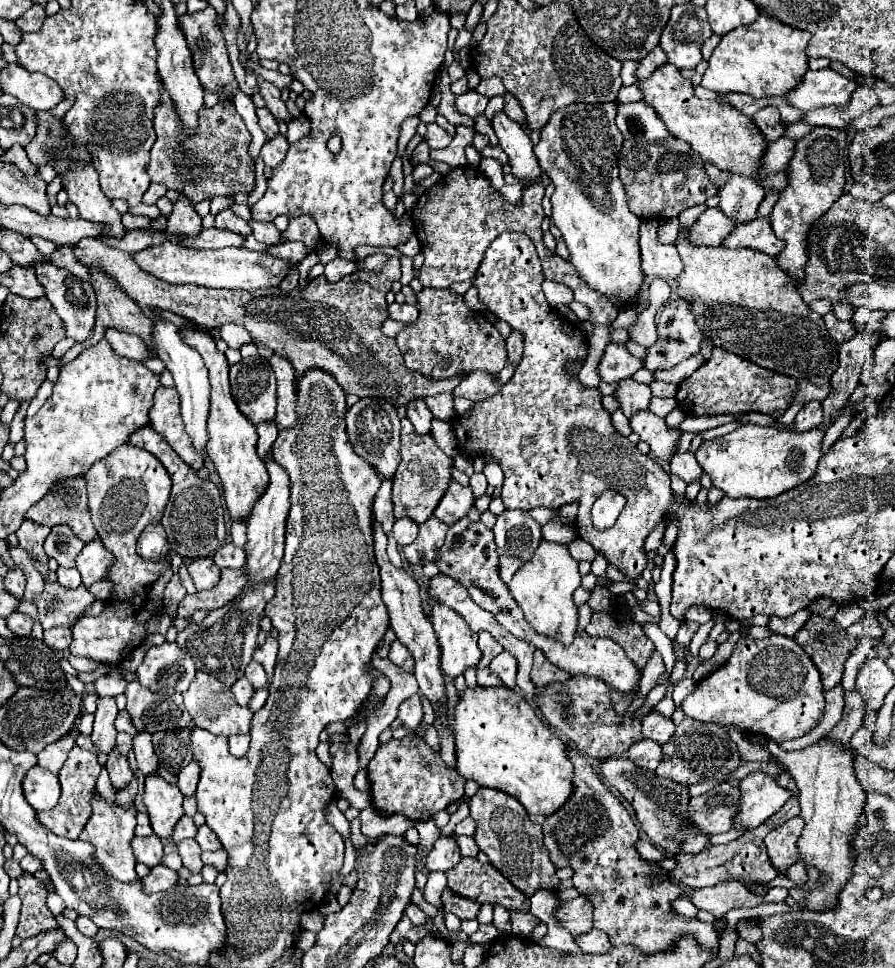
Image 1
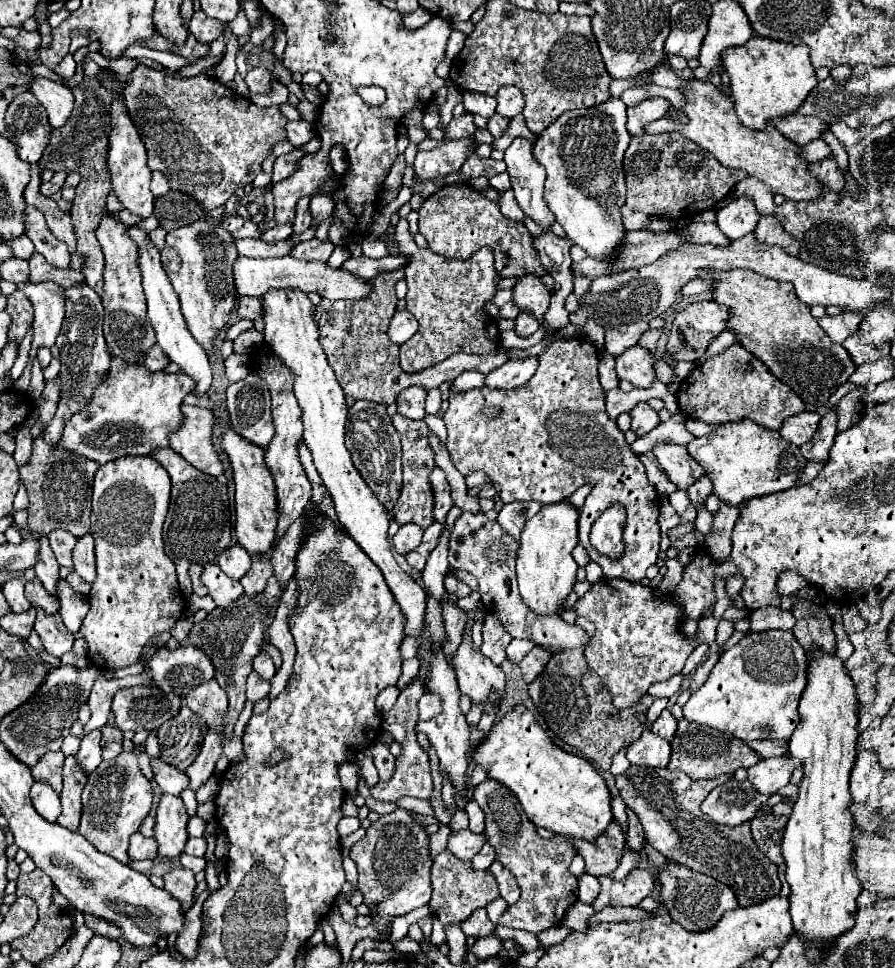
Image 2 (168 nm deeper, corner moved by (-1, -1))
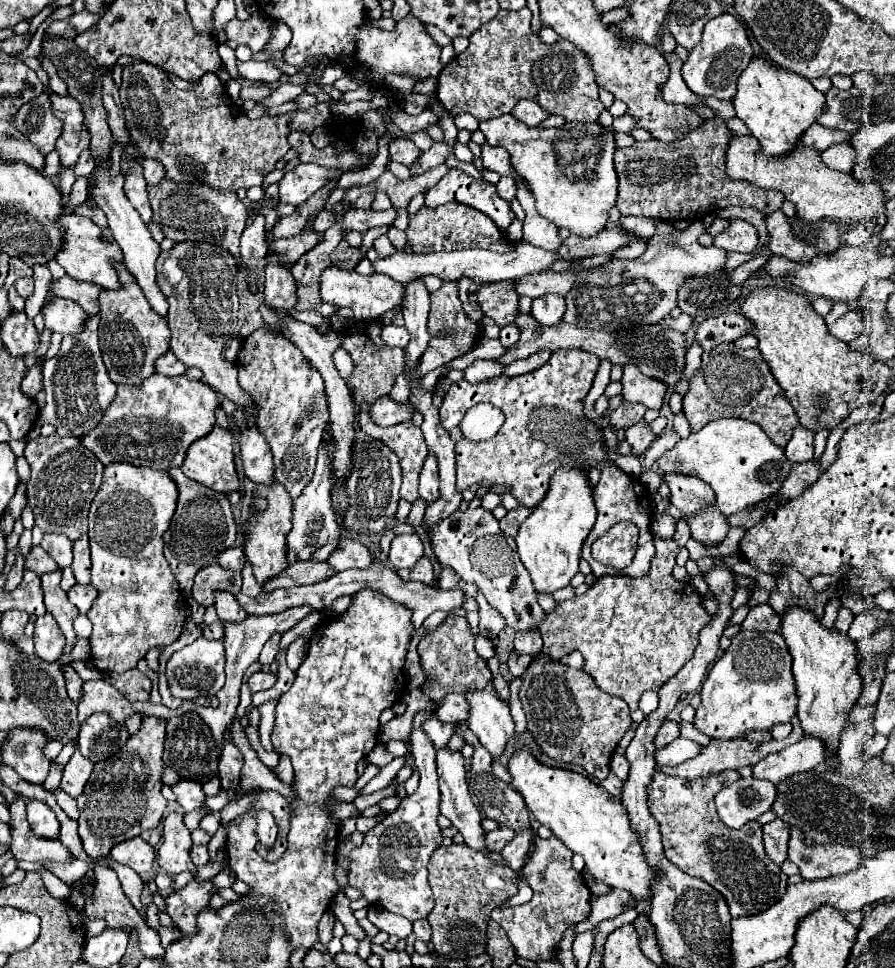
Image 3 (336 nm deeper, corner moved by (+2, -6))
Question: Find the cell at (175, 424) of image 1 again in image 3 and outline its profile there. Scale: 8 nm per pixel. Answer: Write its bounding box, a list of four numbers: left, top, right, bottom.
[181,425,239,493]

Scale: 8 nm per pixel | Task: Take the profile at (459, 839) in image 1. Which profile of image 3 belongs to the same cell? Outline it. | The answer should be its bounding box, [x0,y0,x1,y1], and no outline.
[501,831,533,872]

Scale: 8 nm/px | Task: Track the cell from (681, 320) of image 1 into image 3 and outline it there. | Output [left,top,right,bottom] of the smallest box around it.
[695,315,751,351]

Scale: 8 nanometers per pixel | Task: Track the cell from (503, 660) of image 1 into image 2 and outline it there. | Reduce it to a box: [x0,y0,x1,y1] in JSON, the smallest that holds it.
[506,638,536,664]

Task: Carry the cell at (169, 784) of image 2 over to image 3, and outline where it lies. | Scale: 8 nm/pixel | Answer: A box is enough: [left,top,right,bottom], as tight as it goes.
[171,779,205,811]

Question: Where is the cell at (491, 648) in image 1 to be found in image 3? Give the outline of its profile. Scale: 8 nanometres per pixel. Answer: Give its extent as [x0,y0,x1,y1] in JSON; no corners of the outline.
[475,591,505,639]

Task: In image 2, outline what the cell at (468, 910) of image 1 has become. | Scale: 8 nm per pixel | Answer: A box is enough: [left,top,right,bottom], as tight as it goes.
[460,908,496,940]

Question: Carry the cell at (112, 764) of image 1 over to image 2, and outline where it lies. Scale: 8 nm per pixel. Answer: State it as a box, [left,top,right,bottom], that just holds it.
[100,724,122,758]

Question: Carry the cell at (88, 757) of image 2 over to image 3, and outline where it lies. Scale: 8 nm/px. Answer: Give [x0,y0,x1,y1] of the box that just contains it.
[59,751,93,799]

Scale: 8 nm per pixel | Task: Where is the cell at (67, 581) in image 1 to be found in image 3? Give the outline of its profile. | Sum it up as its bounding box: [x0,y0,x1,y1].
[69,585,97,613]

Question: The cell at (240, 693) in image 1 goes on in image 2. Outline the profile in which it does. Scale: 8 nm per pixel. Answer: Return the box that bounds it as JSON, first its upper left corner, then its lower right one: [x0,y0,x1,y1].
[246,670,270,702]

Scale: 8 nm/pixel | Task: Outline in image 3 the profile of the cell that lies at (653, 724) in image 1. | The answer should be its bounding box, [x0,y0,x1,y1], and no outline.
[655,719,679,747]

